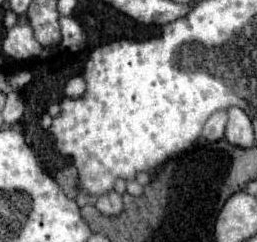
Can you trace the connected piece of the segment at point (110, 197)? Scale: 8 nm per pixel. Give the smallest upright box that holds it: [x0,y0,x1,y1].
[96,192,122,216]

